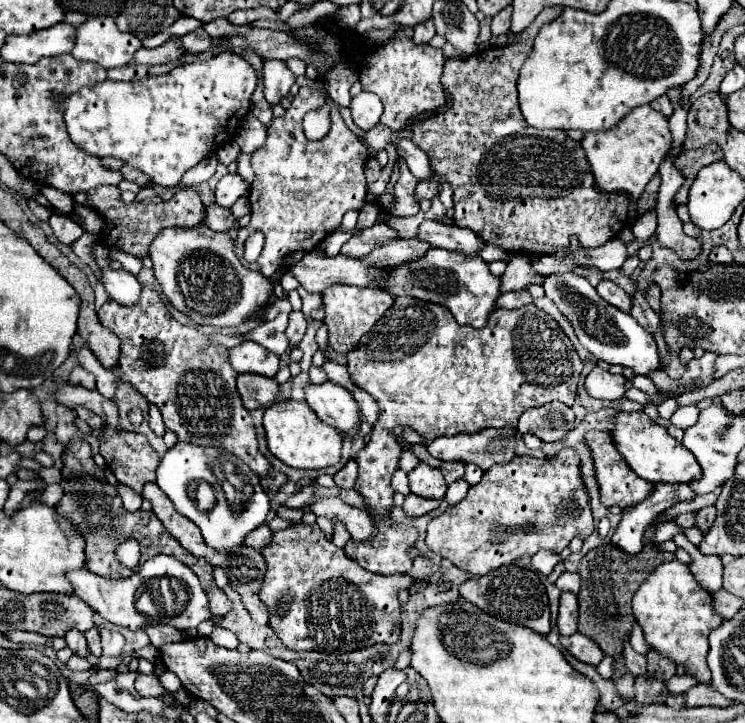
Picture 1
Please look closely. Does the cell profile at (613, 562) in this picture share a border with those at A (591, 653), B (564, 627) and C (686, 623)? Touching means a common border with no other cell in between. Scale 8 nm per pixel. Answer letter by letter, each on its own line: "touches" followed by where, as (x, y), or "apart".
A: touches (593, 641)
B: touches (577, 614)
C: touches (640, 585)

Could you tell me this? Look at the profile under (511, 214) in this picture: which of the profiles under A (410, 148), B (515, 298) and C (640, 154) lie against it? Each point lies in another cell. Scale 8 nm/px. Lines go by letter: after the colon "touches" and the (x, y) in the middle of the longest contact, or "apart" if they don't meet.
A: touches (428, 160)
B: apart
C: touches (595, 180)

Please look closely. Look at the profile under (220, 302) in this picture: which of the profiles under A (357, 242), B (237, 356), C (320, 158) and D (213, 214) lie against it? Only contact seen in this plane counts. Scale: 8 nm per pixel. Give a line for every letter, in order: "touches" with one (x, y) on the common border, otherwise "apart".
A: apart
B: apart
C: touches (247, 266)
D: touches (215, 230)

